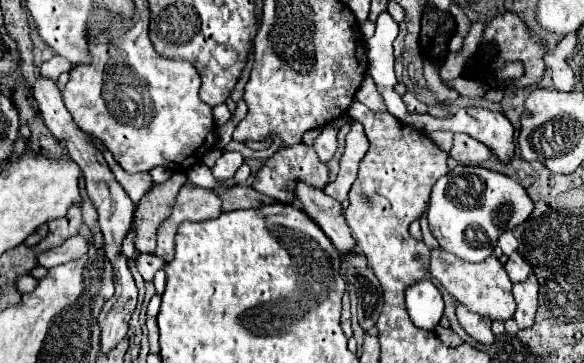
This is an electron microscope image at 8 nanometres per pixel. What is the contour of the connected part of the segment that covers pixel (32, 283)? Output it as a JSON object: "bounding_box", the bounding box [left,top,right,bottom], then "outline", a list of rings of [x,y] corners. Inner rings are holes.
{"bounding_box":[16,274,38,295],"outline":[[[29,274],[19,277],[16,281],[18,290],[24,295],[32,292],[38,285],[38,280]]]}

